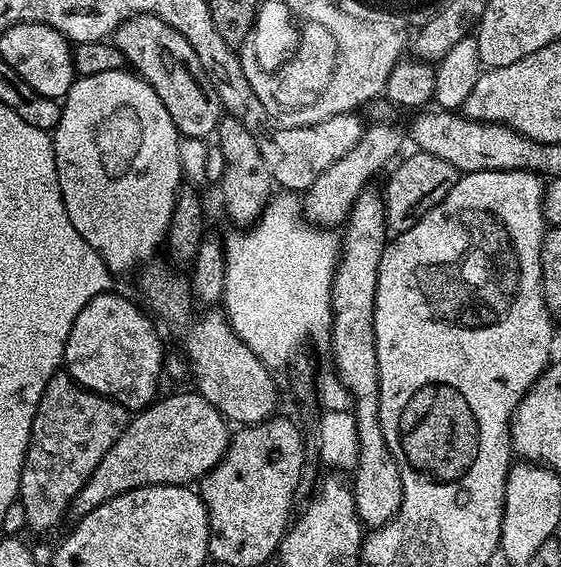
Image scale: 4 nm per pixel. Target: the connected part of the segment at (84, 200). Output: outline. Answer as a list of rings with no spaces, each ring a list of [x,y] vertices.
[[[124,69],[77,77],[62,99],[60,118],[51,135],[58,187],[62,191],[66,215],[70,215],[70,223],[74,223],[74,231],[98,251],[109,273],[119,275],[130,272],[135,265],[143,266],[149,260],[147,257],[165,244],[176,195],[182,188],[182,138],[154,87],[135,72]]]

